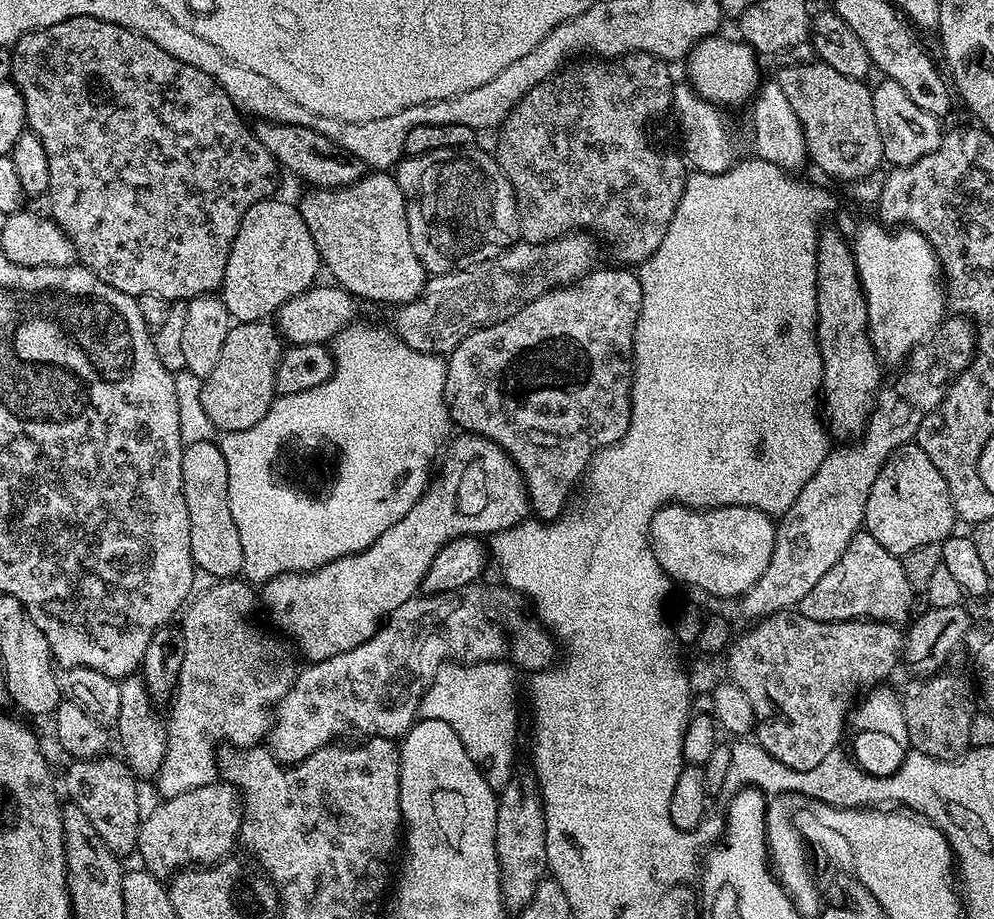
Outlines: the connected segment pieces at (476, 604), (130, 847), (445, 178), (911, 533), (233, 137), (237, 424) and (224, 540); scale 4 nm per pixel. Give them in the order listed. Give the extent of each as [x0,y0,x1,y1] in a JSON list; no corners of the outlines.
[[266,582,558,766],[62,754,142,858],[394,146,521,276],[863,442,958,557],[10,16,278,302],[198,320,286,433],[182,439,244,580]]

